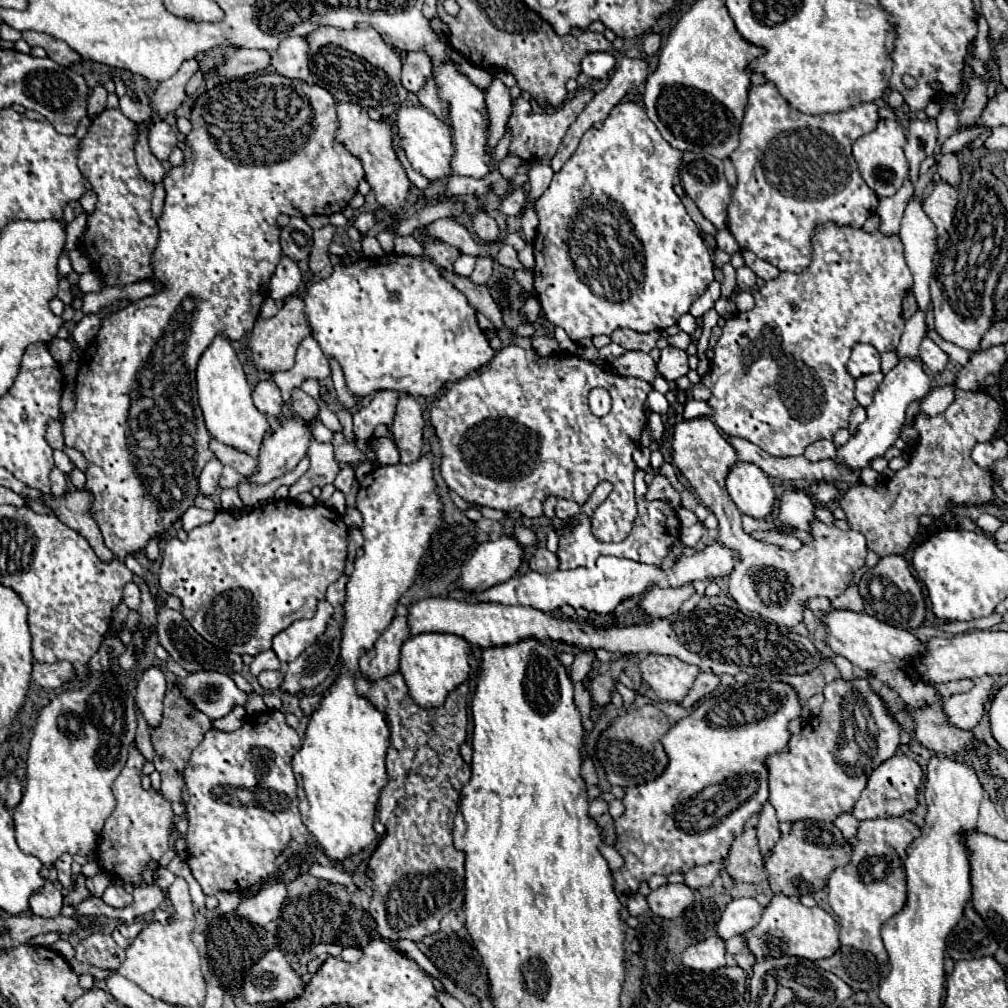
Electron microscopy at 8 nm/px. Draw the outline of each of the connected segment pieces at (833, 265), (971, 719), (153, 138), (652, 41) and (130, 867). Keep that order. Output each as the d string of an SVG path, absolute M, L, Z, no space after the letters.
M822 225L814 237L812 237L812 245L814 245L814 255L812 255L812 263L806 271L802 273L780 273L776 279L766 281L766 285L762 289L752 289L752 295L756 299L756 307L752 311L746 313L736 313L732 319L726 321L724 331L718 339L718 343L714 345L714 359L710 363L710 373L702 379L702 383L712 391L712 397L708 399L710 407L714 409L714 417L712 421L724 431L724 435L728 437L740 437L740 439L748 439L754 445L760 445L766 453L770 455L788 455L788 457L796 457L802 455L806 445L818 441L818 439L832 439L834 433L842 427L848 427L848 417L850 411L854 411L858 407L858 401L854 397L854 379L848 375L846 371L846 361L850 357L850 349L856 343L870 343L874 345L880 353L894 349L900 343L900 333L904 331L904 319L902 319L902 299L906 295L906 291L910 291L912 287L912 273L906 265L904 259L904 245L900 241L898 235L882 235L880 231L874 233L866 233L862 229L854 229L854 227L838 227L838 225Z
M982 677L974 685L974 689L946 699L944 713L950 717L950 721L956 727L974 729L984 715L984 705L992 695L992 687L994 687L994 677Z
M158 121L156 125L152 125L150 133L148 133L148 143L152 149L152 155L158 161L166 161L170 157L170 153L176 149L176 133L172 131L172 127L166 121Z
M648 33L644 37L644 53L646 55L654 55L660 49L660 43L662 43L662 35L660 33Z
M136 743L130 745L128 761L118 775L118 779L112 785L112 793L116 797L116 809L112 811L110 819L106 821L98 847L96 847L96 861L98 865L110 865L108 871L116 875L120 881L128 885L142 883L142 871L150 861L160 861L164 851L168 849L168 837L170 837L170 825L174 821L174 811L170 807L170 801L164 799L156 789L142 789L140 775L142 765L146 759L138 751Z

